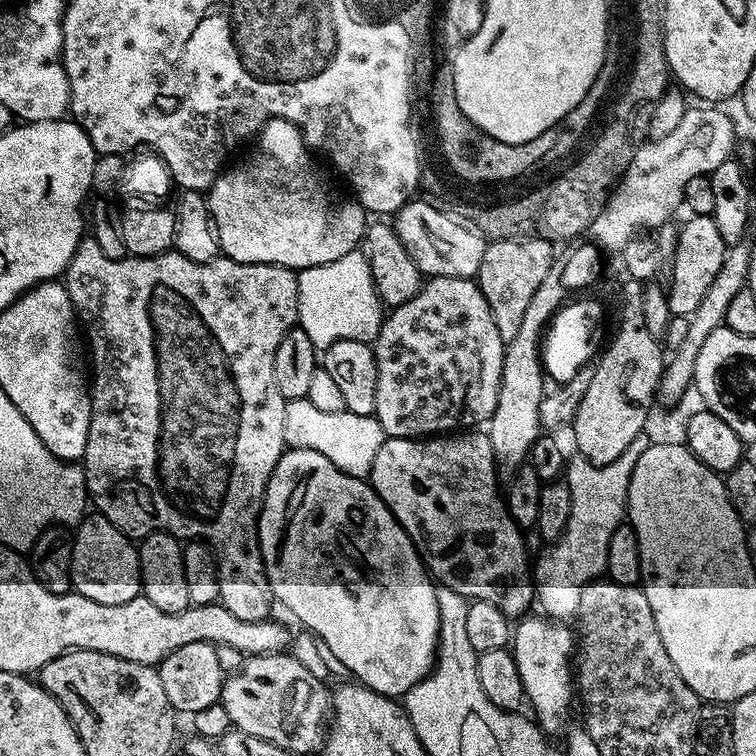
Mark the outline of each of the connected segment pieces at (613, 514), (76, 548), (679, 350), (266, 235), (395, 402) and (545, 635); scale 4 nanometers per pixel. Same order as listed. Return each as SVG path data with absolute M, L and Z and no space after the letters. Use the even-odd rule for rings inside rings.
M641 434L622 450L622 455L614 458L606 466L594 466L590 461L583 458L569 459L566 464L566 482L572 491L572 509L570 510L570 522L566 530L560 535L559 540L551 545L548 556L544 556L540 561L535 561L534 568L540 571L540 580L538 576L538 600L544 604L568 604L575 606L582 590L590 581L603 577L606 569L604 566L604 556L608 553L610 546L610 534L625 519L626 505L628 503L628 483L632 477L638 458L648 449L648 440Z
M96 514L85 519L83 523L75 529L72 541L72 585L75 591L80 592L86 598L94 598L94 602L103 604L121 604L130 602L130 598L141 595L142 585L140 582L140 558L133 541L119 532L109 520Z
M748 242L730 244L725 247L722 270L718 270L714 282L710 282L698 310L694 310L694 314L688 317L686 339L682 342L682 346L671 349L670 355L667 357L664 372L660 375L660 381L656 387L656 400L661 405L673 406L682 398L686 388L694 384L698 350L702 350L706 338L710 338L710 334L714 334L714 330L724 324L726 306L730 306L730 301L739 292L745 291L748 282L748 271L750 270L750 250L752 247L753 245Z
M268 120L255 137L255 144L256 153L245 164L221 171L206 192L221 253L234 262L277 264L283 268L299 270L322 266L326 262L334 262L334 258L342 258L342 254L357 251L366 231L364 208L355 199L335 200L332 197L332 188L316 169L312 161L313 153L297 124L289 120Z
M425 279L410 302L385 315L374 341L378 366L374 415L385 437L414 440L487 425L498 406L505 347L475 279Z
M531 616L521 619L515 625L510 651L522 678L527 703L530 708L532 704L536 711L534 720L540 731L545 734L560 731L563 733L569 723L568 707L572 700L574 704L574 632L569 625L567 628L556 620Z

